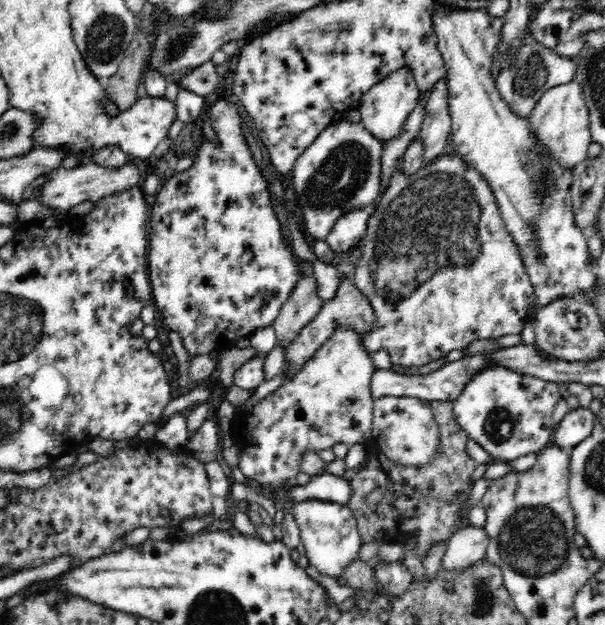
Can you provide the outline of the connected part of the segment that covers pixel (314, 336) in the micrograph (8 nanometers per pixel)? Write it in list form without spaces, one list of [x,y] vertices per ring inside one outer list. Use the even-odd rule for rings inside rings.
[[[344,274],[340,278],[340,286],[338,286],[336,294],[322,304],[320,312],[299,332],[295,341],[285,350],[285,362],[287,362],[285,380],[290,380],[304,366],[304,362],[308,358],[312,358],[312,354],[338,329],[350,329],[365,335],[375,329],[376,321],[377,314],[374,312],[368,297],[353,283],[350,276]]]

